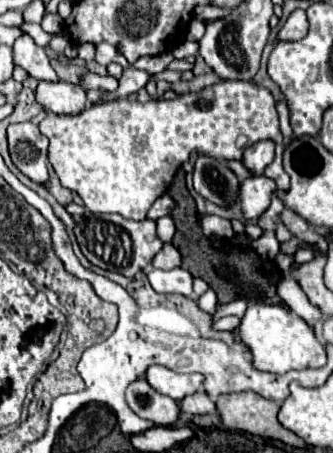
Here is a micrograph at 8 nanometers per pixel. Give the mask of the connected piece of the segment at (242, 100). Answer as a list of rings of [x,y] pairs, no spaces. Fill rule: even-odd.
[[[222,80],[198,92],[178,94],[172,100],[156,98],[144,104],[138,100],[98,102],[78,116],[48,114],[38,126],[40,126],[40,132],[50,138],[48,158],[62,186],[80,194],[86,208],[94,214],[116,212],[130,220],[144,220],[152,202],[168,190],[170,182],[174,180],[176,170],[190,158],[192,152],[206,154],[212,158],[224,158],[224,160],[242,160],[242,152],[248,144],[254,144],[266,138],[274,140],[276,148],[274,160],[266,167],[264,175],[276,182],[277,190],[287,191],[290,188],[290,176],[283,167],[285,147],[282,134],[280,134],[276,100],[268,88],[258,86],[256,82],[248,82],[248,80]],[[242,136],[246,144],[238,146],[238,138]]]

